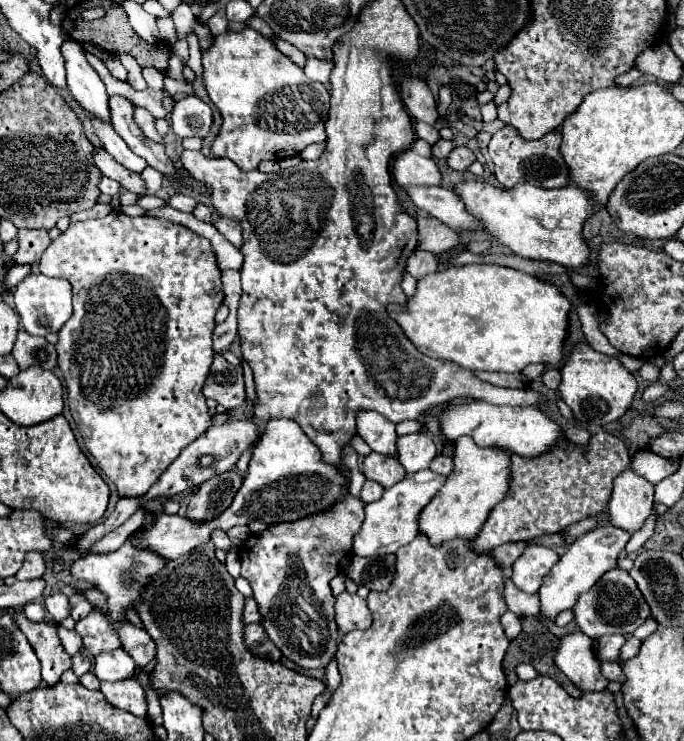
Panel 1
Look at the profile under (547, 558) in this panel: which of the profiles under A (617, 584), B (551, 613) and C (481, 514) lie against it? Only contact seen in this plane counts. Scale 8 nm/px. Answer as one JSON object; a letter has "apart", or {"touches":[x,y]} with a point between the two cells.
{"A":"apart","B":{"touches":[548,572]},"C":"apart"}

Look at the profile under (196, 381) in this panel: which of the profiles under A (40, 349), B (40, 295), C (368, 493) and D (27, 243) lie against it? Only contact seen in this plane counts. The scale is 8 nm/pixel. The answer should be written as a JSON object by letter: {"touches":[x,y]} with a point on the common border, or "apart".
{"A":{"touches":[56,355]},"B":{"touches":[72,295]},"C":"apart","D":{"touches":[43,251]}}

